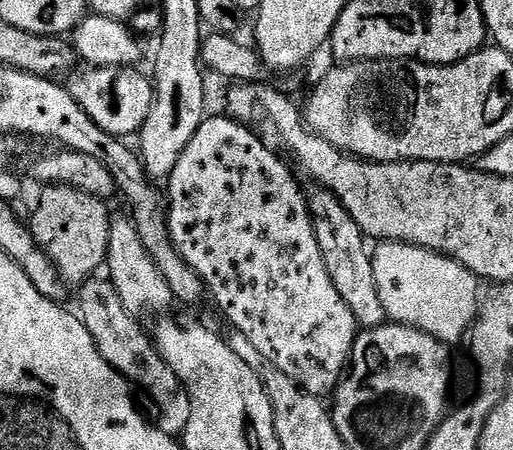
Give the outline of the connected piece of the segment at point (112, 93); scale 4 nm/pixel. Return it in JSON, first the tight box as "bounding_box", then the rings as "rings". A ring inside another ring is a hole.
{"bounding_box":[65,66,156,138],"rings":[[[102,66],[92,67],[86,71],[68,77],[65,87],[71,92],[71,96],[74,96],[91,120],[108,134],[120,138],[136,135],[150,115],[156,98],[152,79],[146,73],[141,74],[140,69],[136,67]]]}

